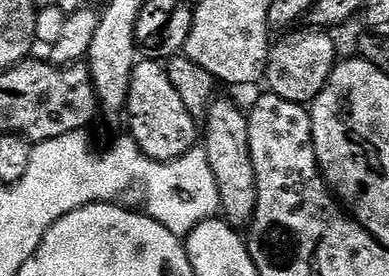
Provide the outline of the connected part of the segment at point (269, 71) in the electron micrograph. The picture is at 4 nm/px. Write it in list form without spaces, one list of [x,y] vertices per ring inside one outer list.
[[[309,28],[310,30],[306,30],[303,32],[303,34],[294,34],[291,33],[289,36],[291,38],[286,38],[283,40],[283,42],[278,42],[275,41],[273,45],[270,47],[270,55],[268,56],[268,60],[266,61],[266,76],[264,79],[265,85],[270,85],[267,86],[269,93],[275,94],[276,96],[280,96],[280,100],[292,100],[293,102],[300,102],[303,104],[310,104],[313,103],[314,98],[316,96],[320,96],[320,92],[324,88],[324,84],[328,84],[328,80],[332,76],[332,72],[334,71],[335,66],[338,65],[340,61],[340,55],[338,55],[338,46],[336,43],[333,42],[332,39],[329,38],[328,35],[329,33],[323,32],[321,29],[318,28]]]

